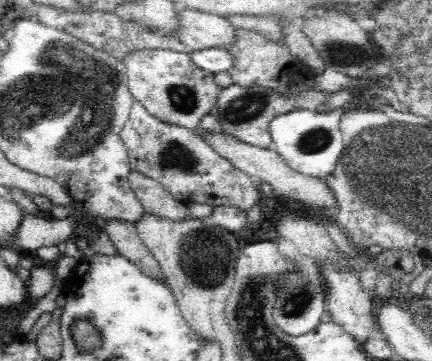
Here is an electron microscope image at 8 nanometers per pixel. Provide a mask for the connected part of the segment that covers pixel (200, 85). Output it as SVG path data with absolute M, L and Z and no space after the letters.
M144 49L141 51L136 51L130 53L127 57L124 57L122 60L125 68L127 69L127 84L130 90L130 93L133 95L135 101L139 101L143 106L144 109L156 119L163 121L164 123L168 123L170 125L178 125L180 127L185 127L186 129L192 130L199 127L200 121L203 119L204 116L210 115L210 109L216 105L217 101L219 100L220 90L218 90L218 85L216 81L214 81L214 74L208 73L203 69L200 69L194 62L192 62L191 55L188 53L180 53L176 50L170 49Z

